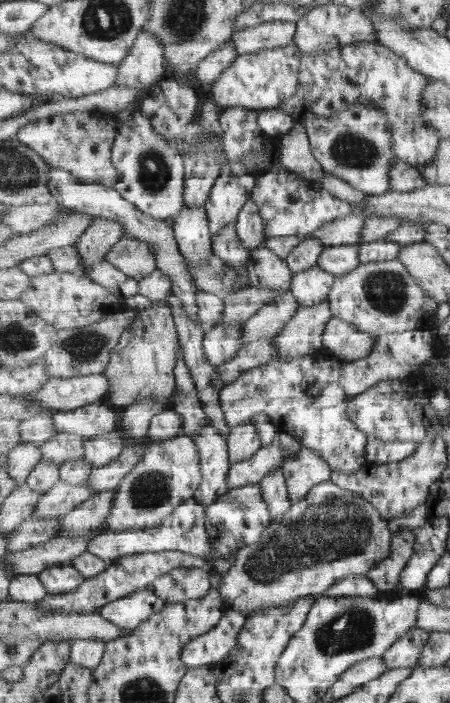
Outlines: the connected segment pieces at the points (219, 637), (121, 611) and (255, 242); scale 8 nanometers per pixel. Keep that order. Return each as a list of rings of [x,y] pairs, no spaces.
[[[226,609],[221,622],[209,632],[193,639],[183,649],[183,664],[188,669],[195,667],[210,667],[218,669],[222,661],[231,655],[237,645],[240,632],[248,622],[248,615]]]
[[[141,589],[125,598],[106,604],[98,610],[98,613],[130,634],[145,619],[162,611],[165,605],[165,601],[153,591]]]
[[[252,197],[241,210],[236,228],[241,244],[248,251],[266,246],[267,237],[265,237],[263,217],[261,217],[259,208]]]

